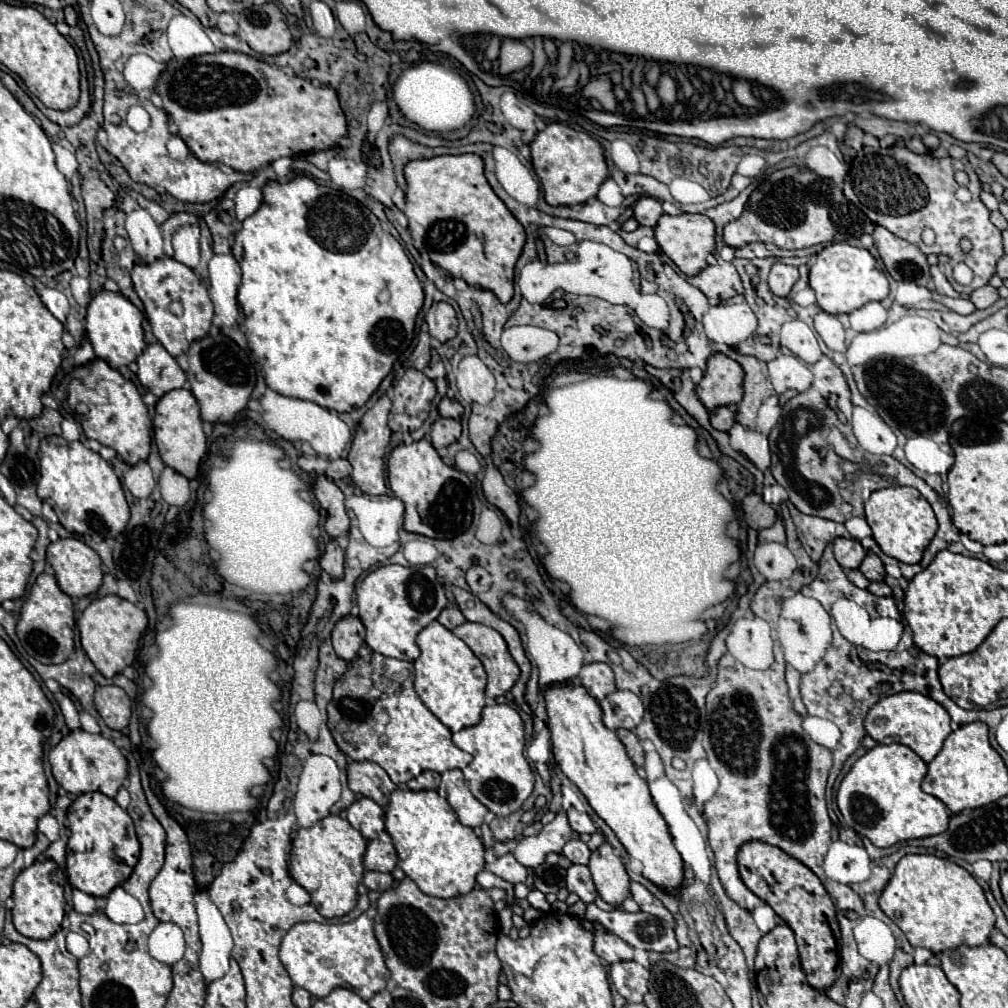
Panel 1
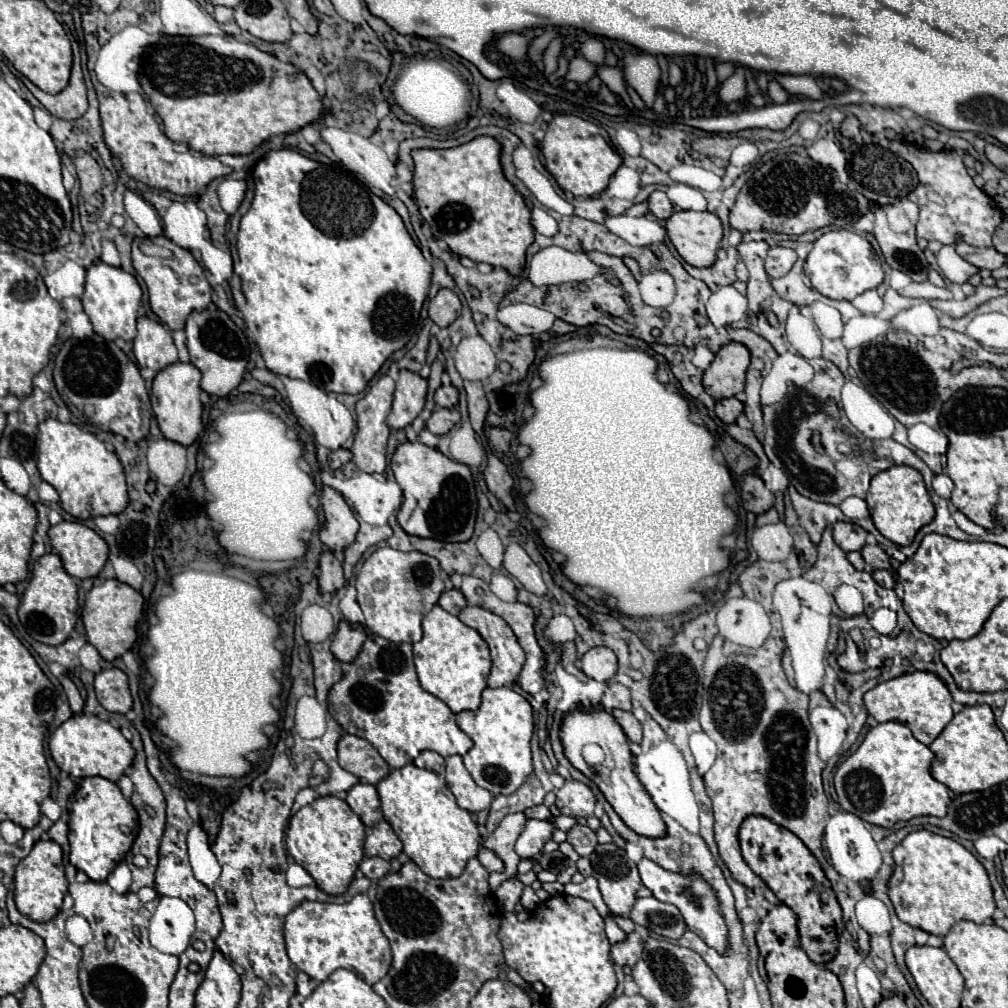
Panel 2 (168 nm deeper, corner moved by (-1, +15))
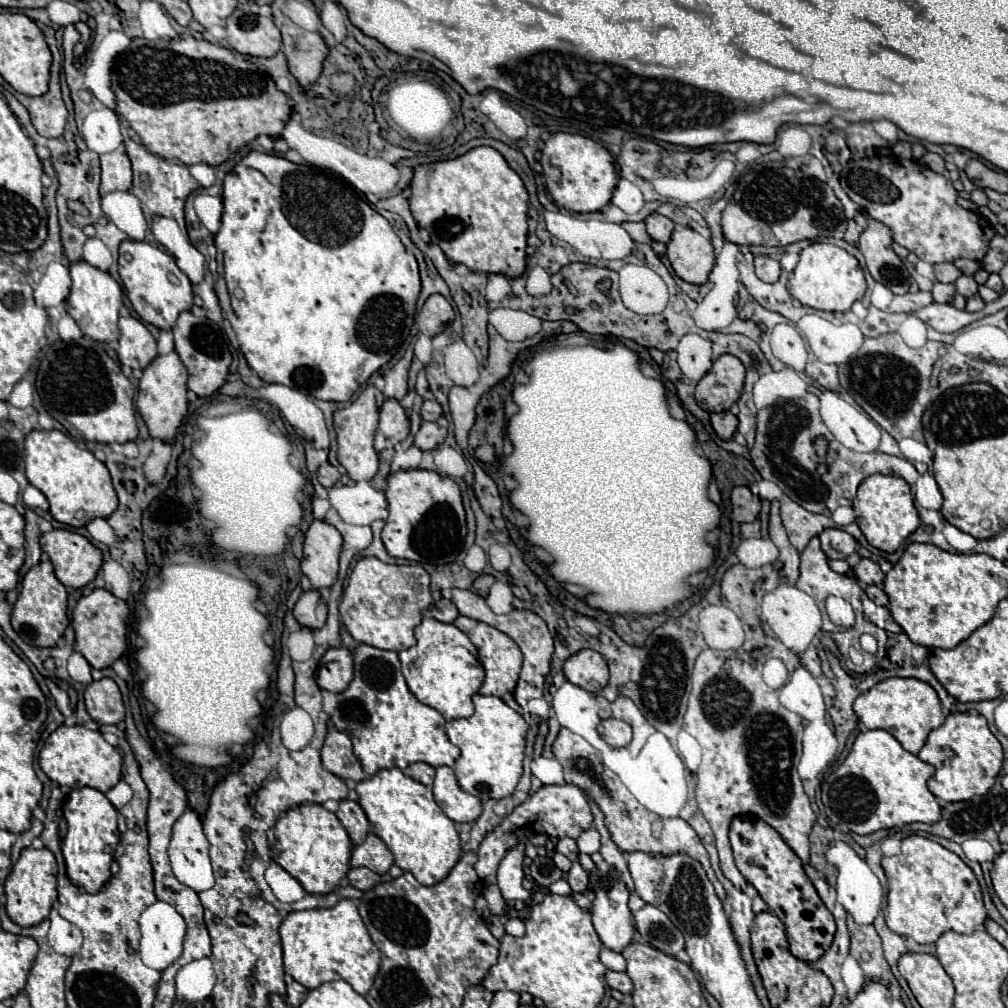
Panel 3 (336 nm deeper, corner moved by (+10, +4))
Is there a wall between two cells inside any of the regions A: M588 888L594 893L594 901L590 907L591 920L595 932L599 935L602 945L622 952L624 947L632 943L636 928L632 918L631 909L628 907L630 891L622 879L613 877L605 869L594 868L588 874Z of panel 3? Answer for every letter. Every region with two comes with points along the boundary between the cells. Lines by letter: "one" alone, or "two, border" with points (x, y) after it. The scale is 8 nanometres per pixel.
A: one

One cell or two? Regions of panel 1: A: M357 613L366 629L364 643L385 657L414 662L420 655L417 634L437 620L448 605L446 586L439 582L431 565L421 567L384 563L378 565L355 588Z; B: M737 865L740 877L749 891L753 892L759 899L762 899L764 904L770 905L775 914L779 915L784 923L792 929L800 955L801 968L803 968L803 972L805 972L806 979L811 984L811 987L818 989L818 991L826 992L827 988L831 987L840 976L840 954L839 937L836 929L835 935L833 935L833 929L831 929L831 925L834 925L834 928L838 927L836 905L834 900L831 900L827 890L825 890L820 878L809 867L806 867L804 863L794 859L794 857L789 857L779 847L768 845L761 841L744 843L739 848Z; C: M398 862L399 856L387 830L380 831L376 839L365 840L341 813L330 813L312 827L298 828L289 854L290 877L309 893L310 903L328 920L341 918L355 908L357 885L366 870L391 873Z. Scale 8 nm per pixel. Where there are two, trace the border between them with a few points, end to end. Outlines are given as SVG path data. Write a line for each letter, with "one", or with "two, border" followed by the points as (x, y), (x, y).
A: one
B: one
C: two, border (368, 840), (362, 857), (362, 865), (365, 870)

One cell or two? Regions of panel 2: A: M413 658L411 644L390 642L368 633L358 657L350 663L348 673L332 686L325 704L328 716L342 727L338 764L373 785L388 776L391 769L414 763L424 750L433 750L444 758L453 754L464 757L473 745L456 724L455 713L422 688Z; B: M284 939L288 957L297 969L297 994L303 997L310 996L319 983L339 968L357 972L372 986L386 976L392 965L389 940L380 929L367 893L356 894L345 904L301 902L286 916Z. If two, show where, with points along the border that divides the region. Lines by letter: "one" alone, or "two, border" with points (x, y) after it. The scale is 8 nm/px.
A: two, border (342, 732), (363, 737), (377, 751), (390, 769)
B: two, border (297, 971), (304, 971), (318, 983)

